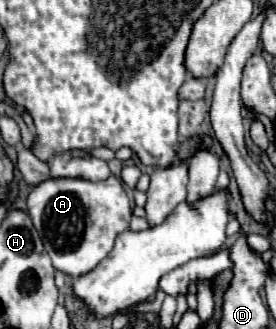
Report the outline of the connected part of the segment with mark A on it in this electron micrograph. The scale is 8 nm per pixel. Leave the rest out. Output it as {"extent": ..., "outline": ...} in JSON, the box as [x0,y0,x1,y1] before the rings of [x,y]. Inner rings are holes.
{"extent":[28,174,132,276],"outline":[[[112,174],[102,182],[84,178],[48,178],[30,192],[28,214],[54,268],[70,276],[82,276],[108,256],[114,238],[130,226],[132,208],[122,180]]]}

